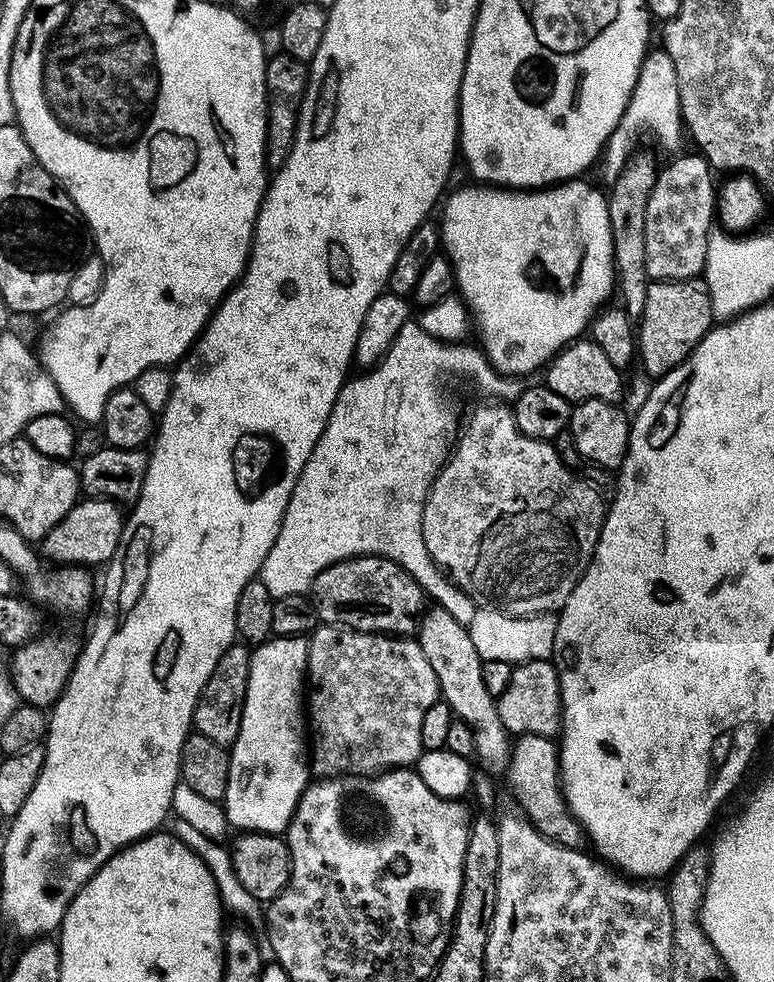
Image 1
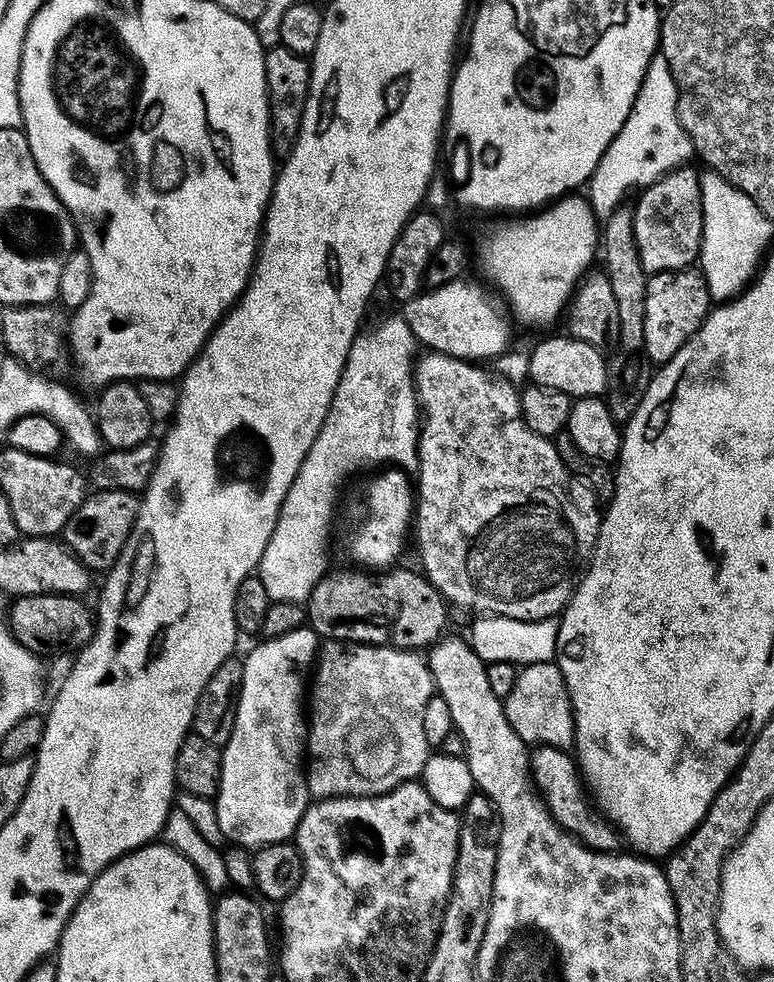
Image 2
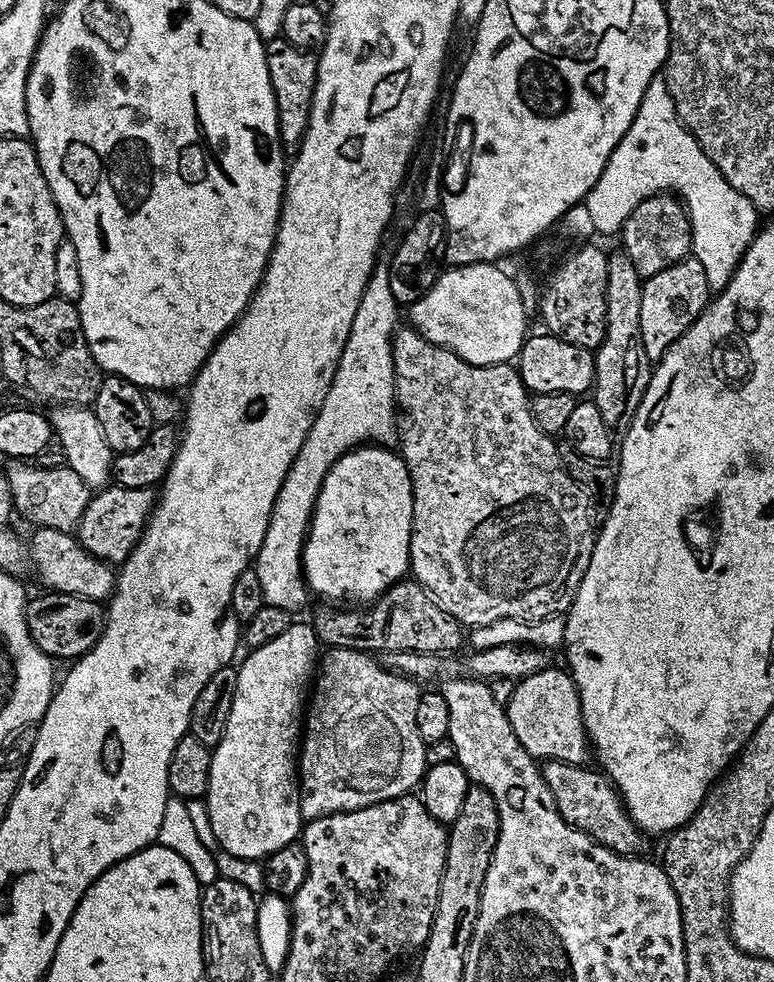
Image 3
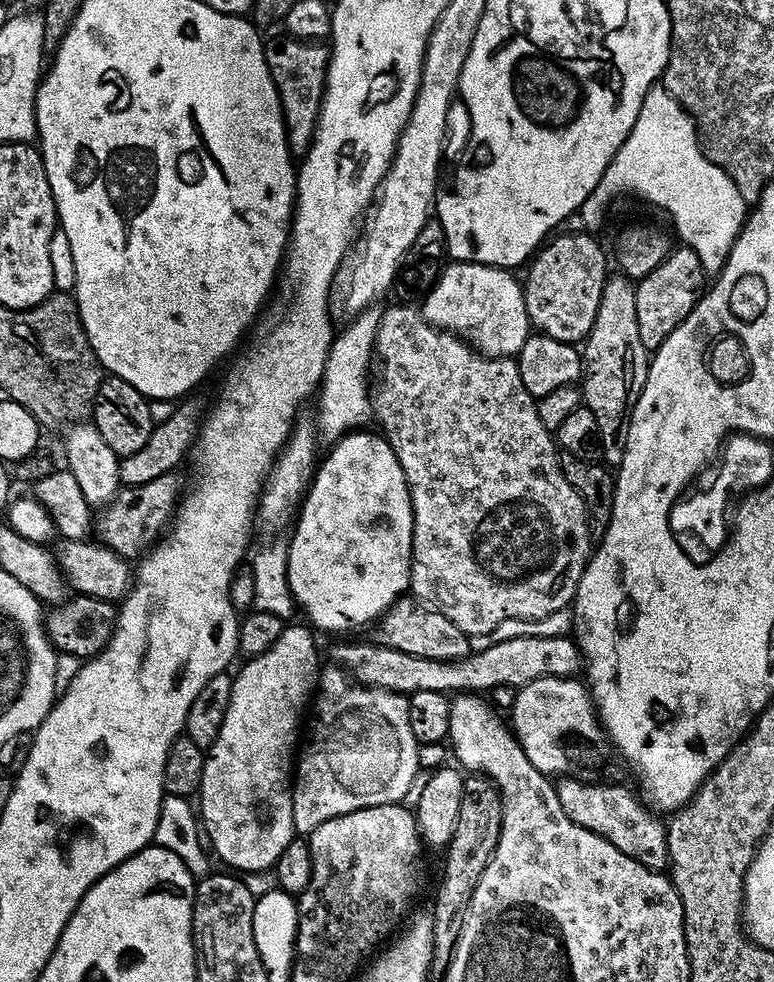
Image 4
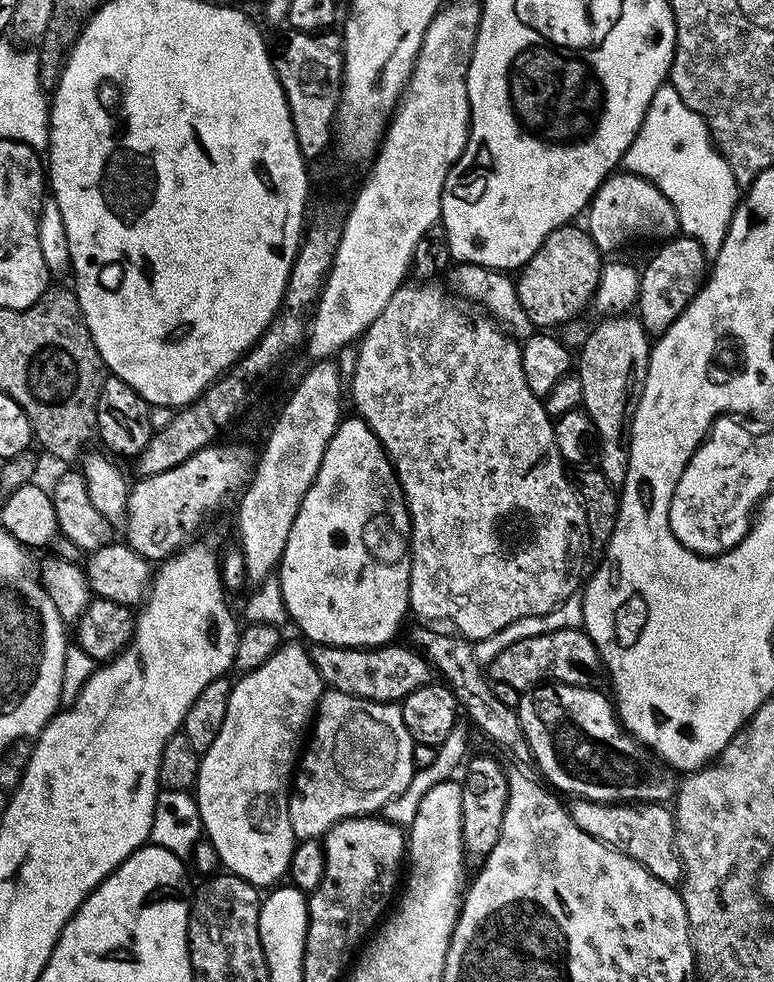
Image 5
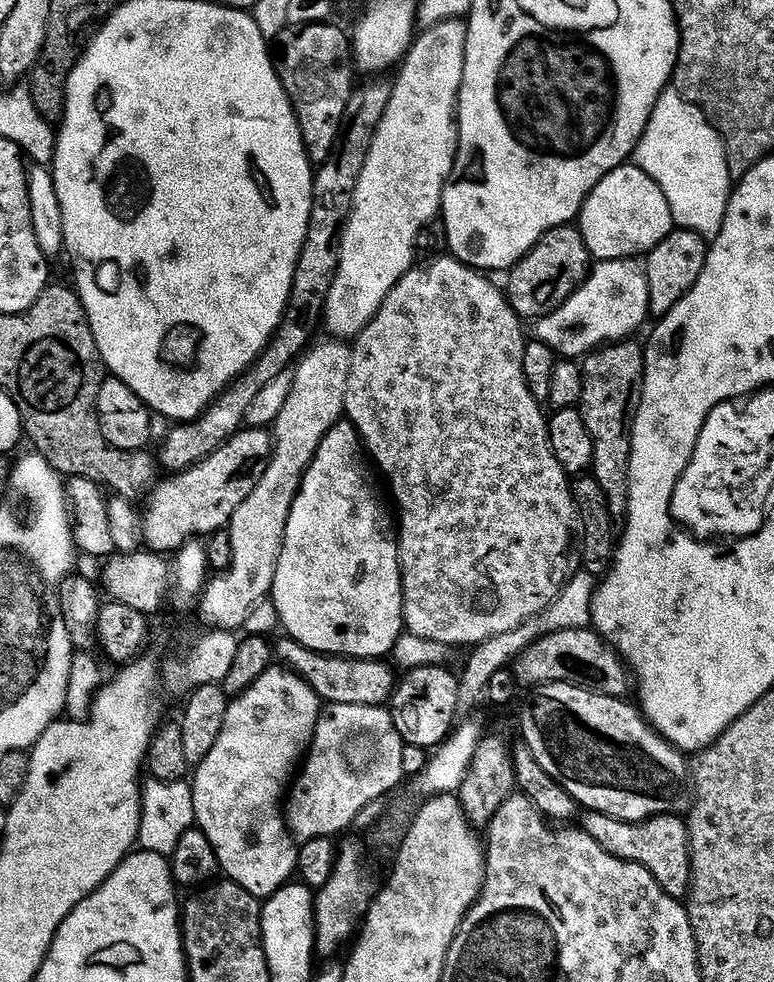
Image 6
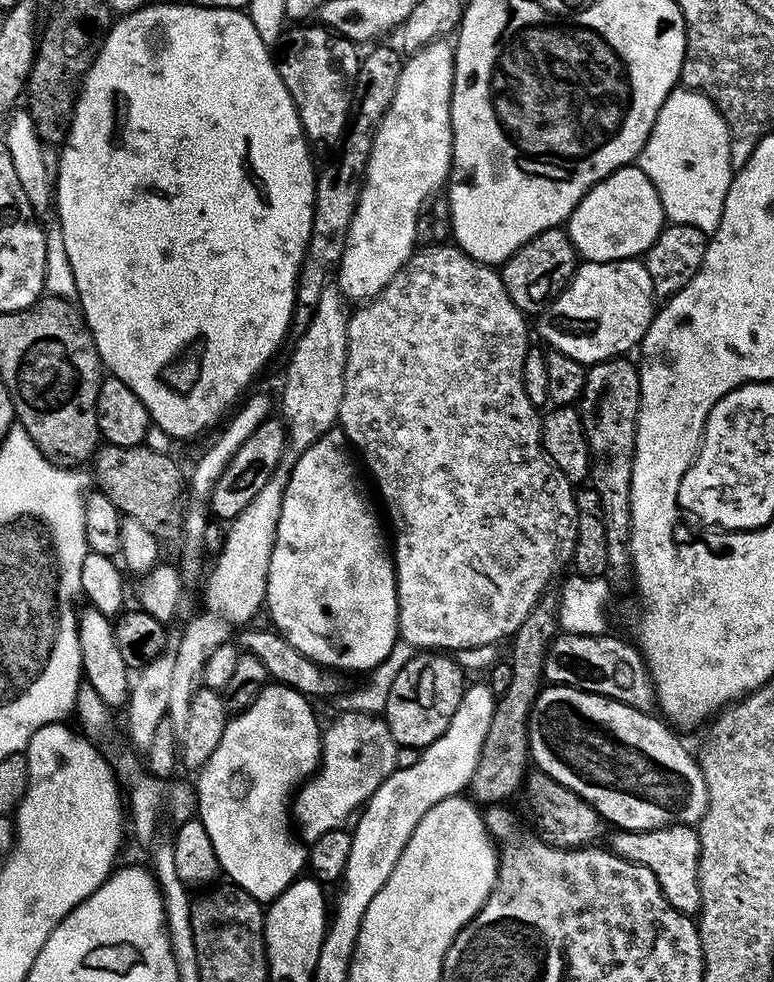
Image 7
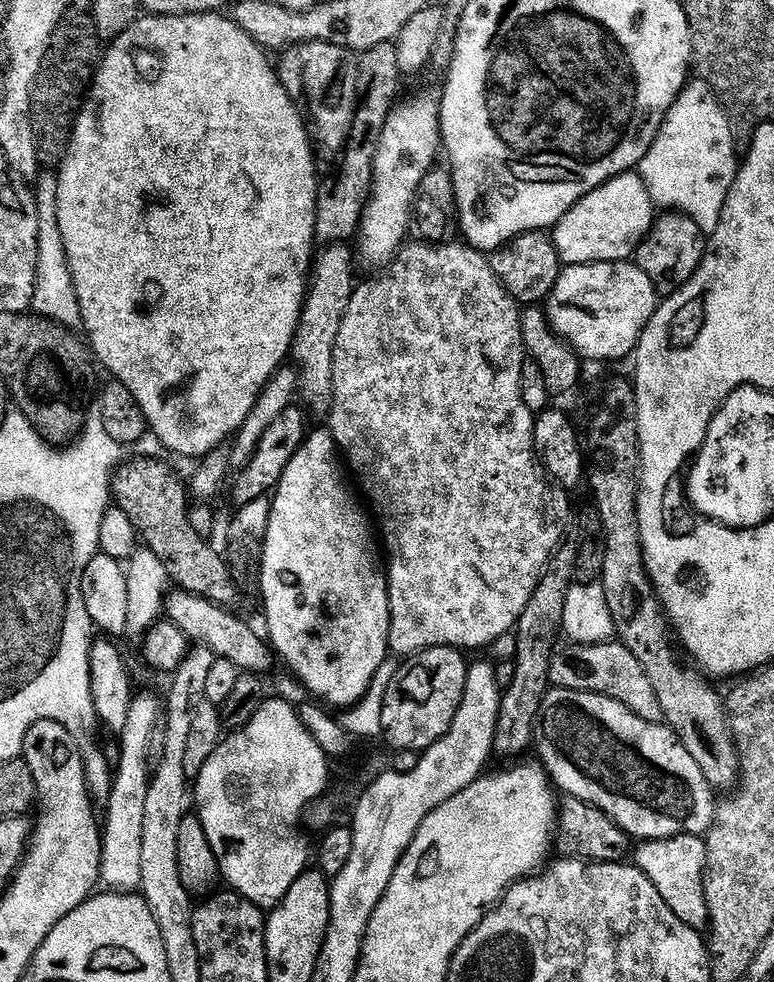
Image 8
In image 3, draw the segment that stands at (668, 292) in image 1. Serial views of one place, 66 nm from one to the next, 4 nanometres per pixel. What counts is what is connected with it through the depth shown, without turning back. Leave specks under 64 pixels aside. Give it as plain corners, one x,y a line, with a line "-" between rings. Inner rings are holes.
688,255
666,270
647,277
642,286
642,346
646,346
646,358
658,362
690,330
690,326
704,312
710,299
710,289
706,282
706,270
698,258

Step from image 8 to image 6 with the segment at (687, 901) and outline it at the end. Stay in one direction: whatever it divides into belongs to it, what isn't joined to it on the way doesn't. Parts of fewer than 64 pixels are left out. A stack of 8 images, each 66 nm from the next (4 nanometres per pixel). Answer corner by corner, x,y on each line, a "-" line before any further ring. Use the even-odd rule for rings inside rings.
591,810
583,813
584,831
610,854
623,860
638,862
655,880
661,884
666,894
680,898
689,889
691,878
691,854
689,852
688,825
685,817
680,814
650,816
647,820
619,820
601,812

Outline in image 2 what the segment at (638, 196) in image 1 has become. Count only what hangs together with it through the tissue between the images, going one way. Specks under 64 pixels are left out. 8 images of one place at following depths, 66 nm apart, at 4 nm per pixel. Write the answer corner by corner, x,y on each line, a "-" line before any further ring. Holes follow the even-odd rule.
621,206
606,217
602,224
602,270
610,278
610,290
614,290
614,306
618,310
618,338
614,348
616,353
608,360
608,391
606,403
612,409
612,416
618,422
626,422
638,410
644,397
644,388
638,386
633,392
624,392
628,376
647,377
650,361
644,352
644,319
646,318
646,286
649,273
638,258
638,248
634,242
632,208

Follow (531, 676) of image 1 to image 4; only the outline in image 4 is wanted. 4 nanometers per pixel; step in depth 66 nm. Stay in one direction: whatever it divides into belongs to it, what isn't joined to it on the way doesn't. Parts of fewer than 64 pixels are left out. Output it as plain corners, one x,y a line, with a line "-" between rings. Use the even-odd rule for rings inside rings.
547,676
523,684
510,709
510,727
526,758
545,776
573,776
596,782
608,759
614,756
614,749
596,714
591,691
578,681
567,676

